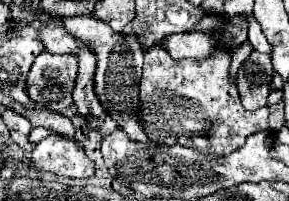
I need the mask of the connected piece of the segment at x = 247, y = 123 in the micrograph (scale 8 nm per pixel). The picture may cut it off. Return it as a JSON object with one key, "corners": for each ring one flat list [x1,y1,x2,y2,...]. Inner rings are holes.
{"corners":[[153,46,144,54,143,77,141,77,141,111,139,119,155,143,179,143,199,153,229,155,245,145,245,139,257,131,269,127,268,108,254,112,245,111,235,83,229,81,229,53,217,53,215,57,197,61,175,61,163,47]]}

